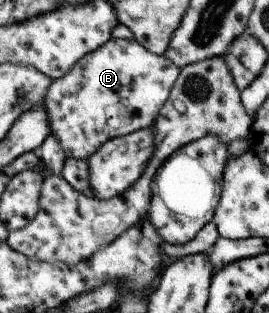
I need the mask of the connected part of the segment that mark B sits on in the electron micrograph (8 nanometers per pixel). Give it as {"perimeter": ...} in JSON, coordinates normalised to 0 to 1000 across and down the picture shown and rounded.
{"perimeter":[[[409,121],[342,169],[301,182],[245,240],[190,256],[156,326],[175,361],[182,425],[219,450],[238,505],[320,514],[401,447],[565,406],[665,227],[602,173],[558,169],[517,137],[450,121]]]}

